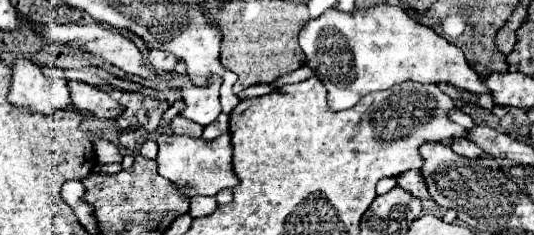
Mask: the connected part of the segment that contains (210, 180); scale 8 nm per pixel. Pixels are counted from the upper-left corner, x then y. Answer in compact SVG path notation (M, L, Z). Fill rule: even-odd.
M230 133L206 143L186 135L160 135L158 151L160 175L182 187L188 195L216 195L222 189L232 189L238 177L232 171L232 143Z

